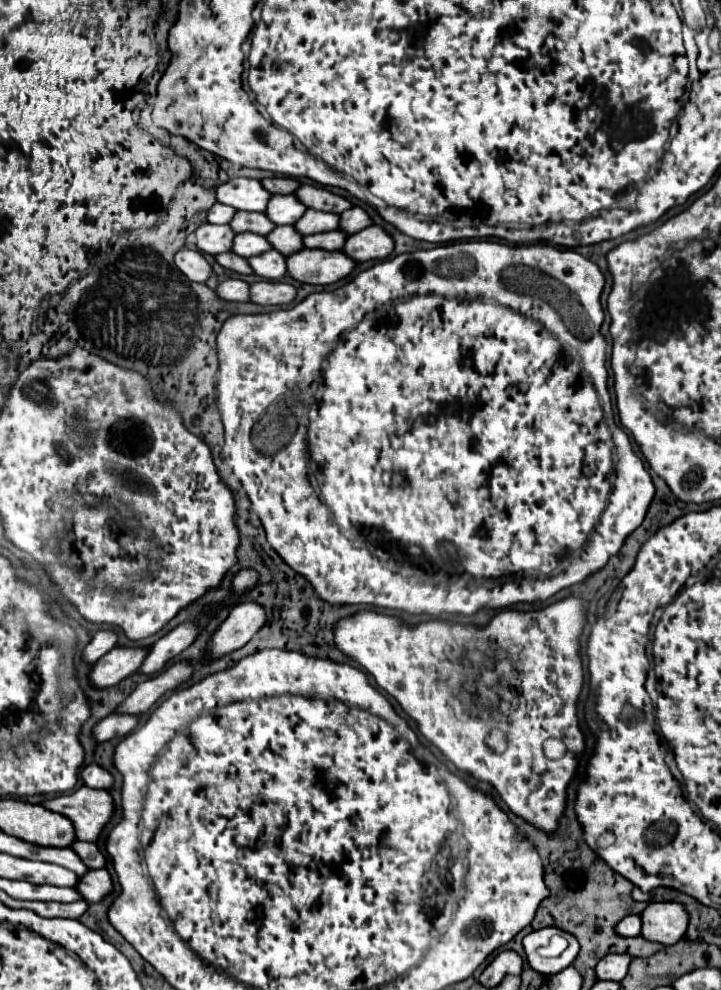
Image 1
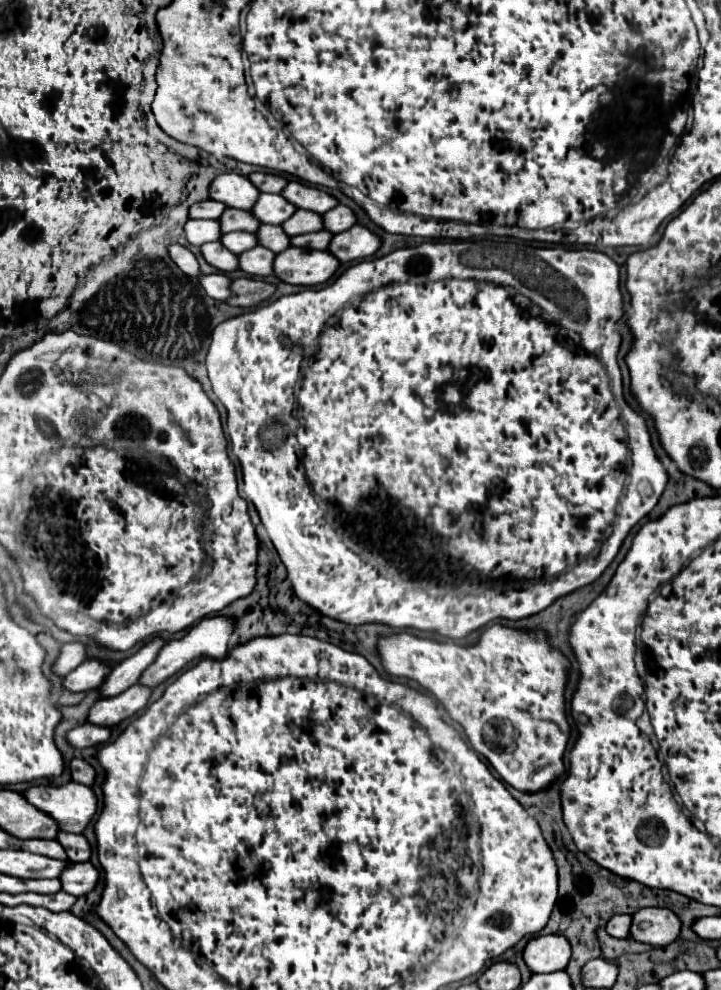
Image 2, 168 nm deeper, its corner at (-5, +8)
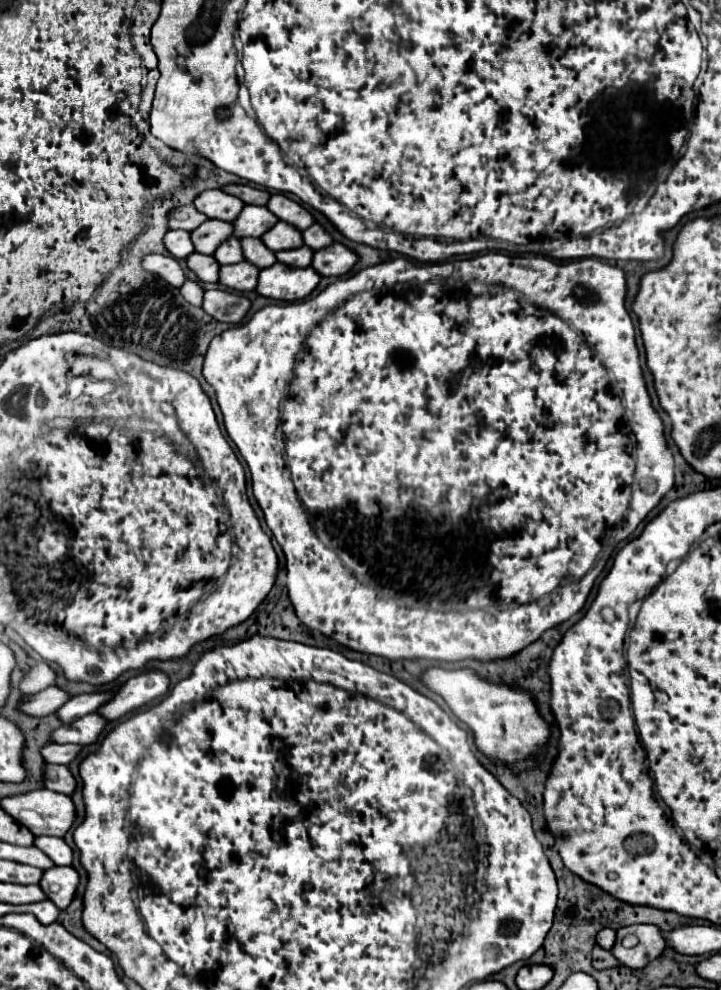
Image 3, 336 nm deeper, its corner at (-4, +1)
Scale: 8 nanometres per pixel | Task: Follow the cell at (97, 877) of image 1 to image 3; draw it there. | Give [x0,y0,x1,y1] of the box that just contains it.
[38,867,80,909]

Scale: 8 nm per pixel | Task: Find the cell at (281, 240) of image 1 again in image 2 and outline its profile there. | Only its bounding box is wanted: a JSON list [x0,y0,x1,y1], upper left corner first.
[257,224,289,254]

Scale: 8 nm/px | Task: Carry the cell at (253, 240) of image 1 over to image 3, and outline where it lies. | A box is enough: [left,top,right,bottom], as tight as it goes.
[214,237,242,265]

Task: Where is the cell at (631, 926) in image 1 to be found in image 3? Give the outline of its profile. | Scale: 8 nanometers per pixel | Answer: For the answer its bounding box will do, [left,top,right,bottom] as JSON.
[596,929,616,949]

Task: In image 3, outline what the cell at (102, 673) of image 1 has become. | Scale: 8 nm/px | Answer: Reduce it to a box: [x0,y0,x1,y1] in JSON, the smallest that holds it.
[18,687,68,717]

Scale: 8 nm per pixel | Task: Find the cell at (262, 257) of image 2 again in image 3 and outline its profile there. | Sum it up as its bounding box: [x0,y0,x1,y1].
[218,261,258,291]

